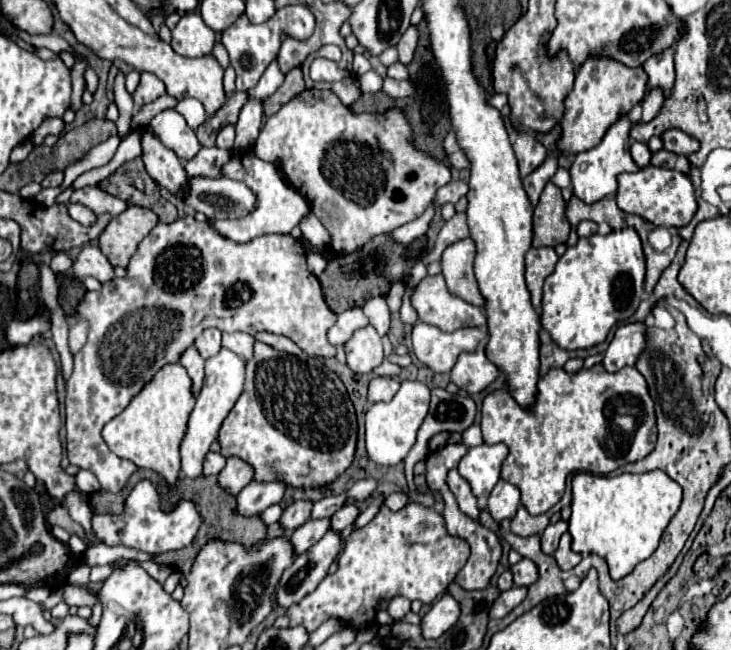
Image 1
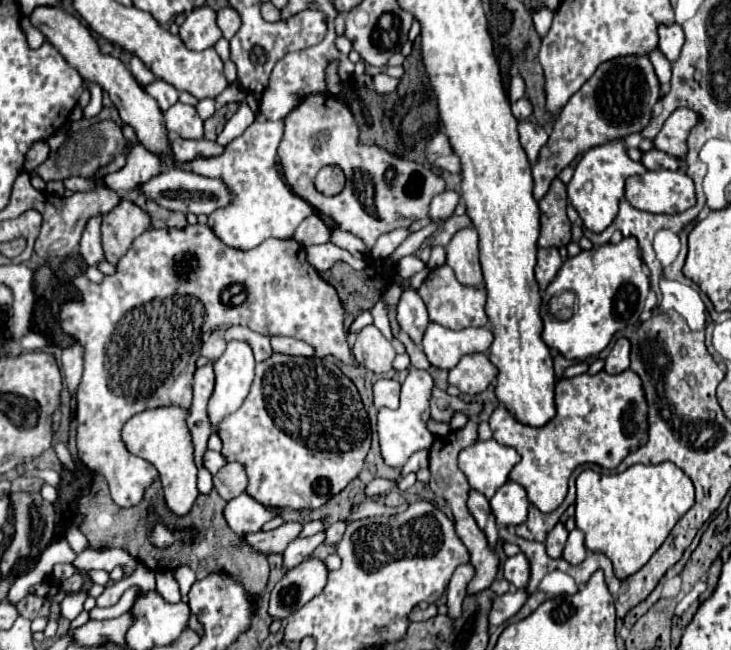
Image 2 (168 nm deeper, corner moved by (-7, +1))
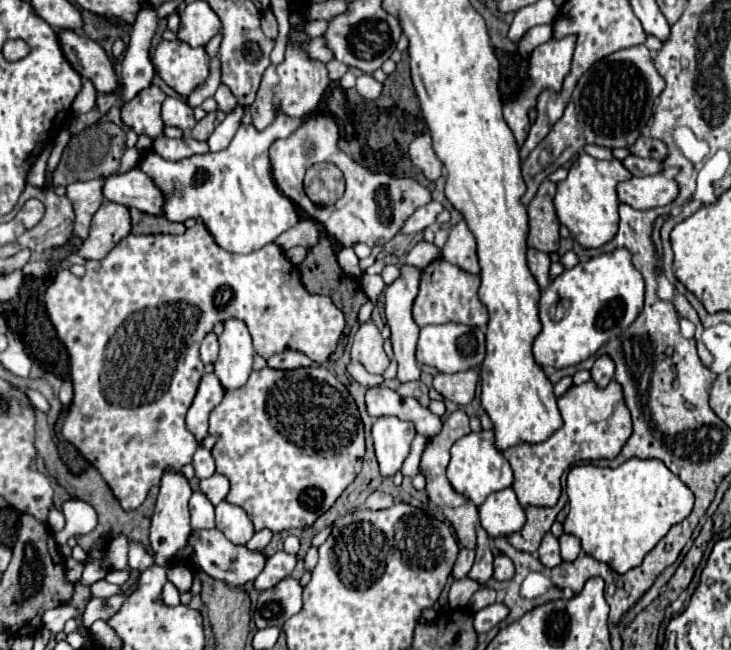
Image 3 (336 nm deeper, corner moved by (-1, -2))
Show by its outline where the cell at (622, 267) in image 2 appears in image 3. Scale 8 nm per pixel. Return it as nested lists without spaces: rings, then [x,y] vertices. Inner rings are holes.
[[[615,249],[613,253],[605,253],[601,257],[593,257],[587,263],[579,263],[573,269],[565,269],[559,277],[555,277],[551,281],[551,285],[541,293],[541,301],[539,301],[539,319],[541,319],[541,333],[535,337],[533,343],[533,353],[535,353],[535,361],[541,367],[569,367],[569,365],[577,365],[583,363],[585,359],[589,359],[601,345],[605,345],[613,335],[619,335],[621,331],[625,331],[633,319],[641,313],[643,307],[643,279],[641,273],[633,267],[631,263],[631,255],[625,249]],[[559,301],[569,301],[569,309],[567,315],[561,321],[553,321],[549,315],[549,307],[557,305]]]

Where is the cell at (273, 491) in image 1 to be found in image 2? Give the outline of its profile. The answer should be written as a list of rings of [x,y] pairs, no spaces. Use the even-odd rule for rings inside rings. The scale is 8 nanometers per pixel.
[[[243,492],[237,498],[227,502],[223,516],[235,534],[247,536],[247,534],[259,532],[261,526],[265,522],[269,522],[275,514],[269,508],[265,508],[263,504],[259,504],[257,500],[253,500],[249,494]]]

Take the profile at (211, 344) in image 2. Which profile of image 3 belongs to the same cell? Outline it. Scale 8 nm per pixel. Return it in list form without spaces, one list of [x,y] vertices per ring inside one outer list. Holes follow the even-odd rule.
[[[209,333],[203,343],[201,343],[201,361],[203,363],[215,363],[217,361],[217,353],[219,353],[219,343],[217,343],[217,335]]]

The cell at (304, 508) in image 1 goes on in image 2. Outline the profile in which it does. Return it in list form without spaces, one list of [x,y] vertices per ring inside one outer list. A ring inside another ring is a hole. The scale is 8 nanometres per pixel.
[[[287,522],[283,526],[279,526],[277,530],[271,530],[271,532],[255,532],[255,534],[247,534],[243,536],[243,542],[253,550],[253,552],[259,552],[259,554],[281,554],[287,544],[291,540],[295,540],[301,532],[301,524],[297,522]]]

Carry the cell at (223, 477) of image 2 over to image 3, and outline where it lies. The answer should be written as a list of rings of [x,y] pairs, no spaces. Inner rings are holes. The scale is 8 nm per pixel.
[[[215,473],[215,475],[207,477],[207,479],[201,479],[199,489],[209,497],[209,501],[213,505],[217,505],[217,503],[221,503],[227,497],[231,485],[229,485],[229,479],[225,479],[225,475]]]

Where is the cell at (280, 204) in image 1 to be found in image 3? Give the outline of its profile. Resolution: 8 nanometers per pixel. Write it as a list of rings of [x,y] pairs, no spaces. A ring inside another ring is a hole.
[[[277,115],[263,131],[257,131],[253,125],[241,125],[223,151],[193,155],[181,161],[167,161],[155,151],[147,151],[139,161],[139,169],[165,193],[163,215],[169,221],[183,223],[199,215],[219,247],[231,253],[251,253],[273,243],[283,231],[299,221],[295,205],[277,189],[271,177],[269,147],[279,137],[289,137],[301,123],[303,119]]]

